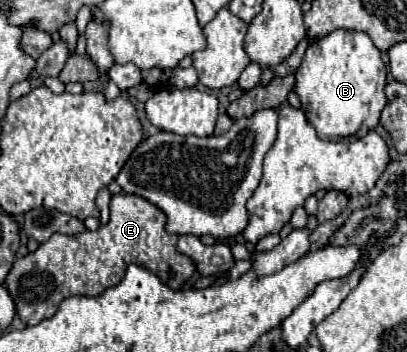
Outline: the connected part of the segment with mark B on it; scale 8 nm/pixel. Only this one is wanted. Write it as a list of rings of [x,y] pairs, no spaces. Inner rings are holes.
[[[336,29],[314,39],[308,45],[294,77],[294,91],[302,101],[302,111],[322,141],[362,137],[378,125],[380,111],[386,105],[386,67],[380,51],[366,33]]]

